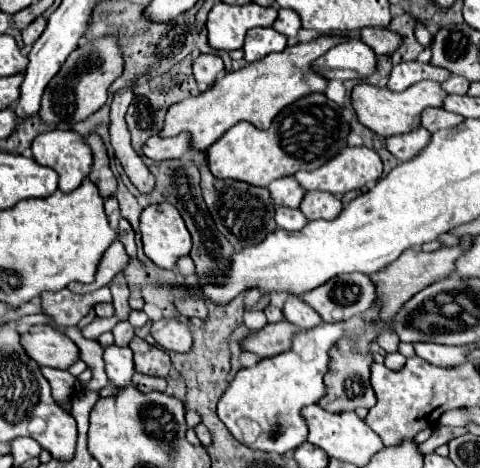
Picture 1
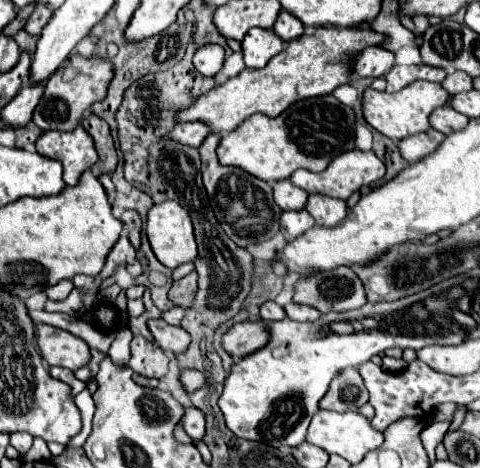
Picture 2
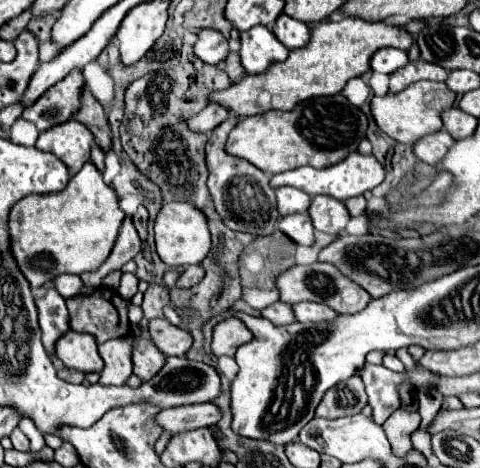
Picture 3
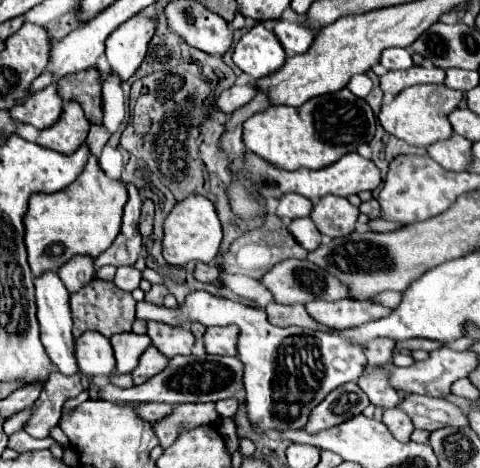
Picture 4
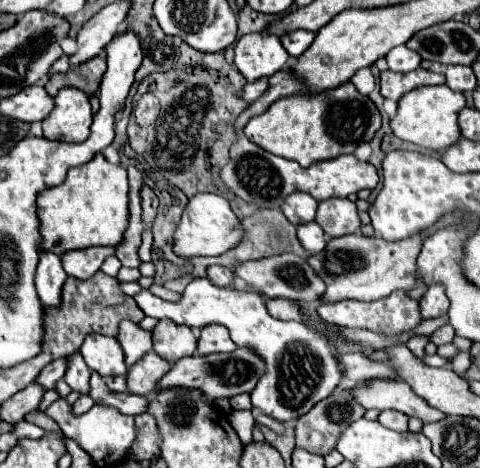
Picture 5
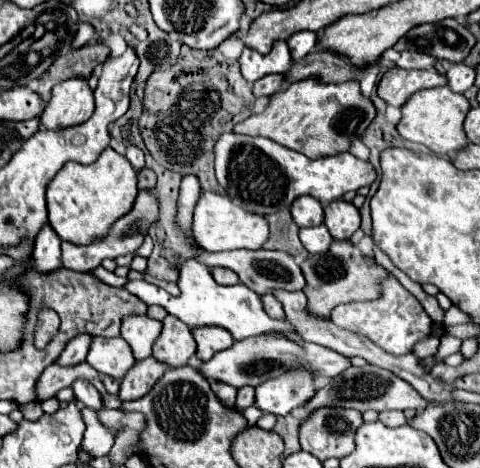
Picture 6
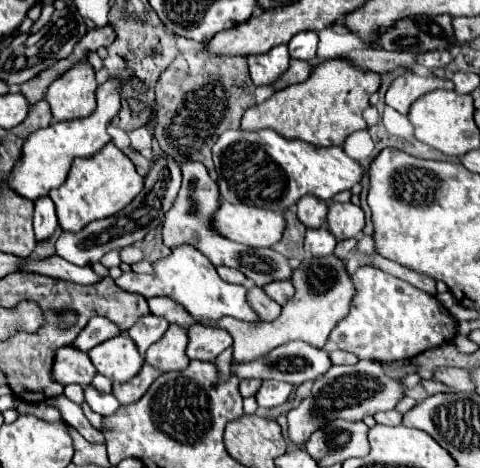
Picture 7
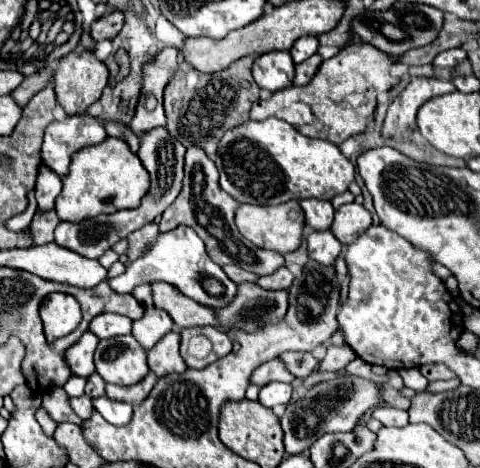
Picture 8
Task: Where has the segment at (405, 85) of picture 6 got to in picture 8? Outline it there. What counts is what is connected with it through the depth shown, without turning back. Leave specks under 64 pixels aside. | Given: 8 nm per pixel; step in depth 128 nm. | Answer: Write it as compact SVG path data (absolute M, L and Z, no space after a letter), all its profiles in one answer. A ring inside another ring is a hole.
M412 78L400 96L388 108L388 116L382 126L382 138L404 138L406 132L416 128L416 114L424 102L434 96L454 92L450 80L438 78Z

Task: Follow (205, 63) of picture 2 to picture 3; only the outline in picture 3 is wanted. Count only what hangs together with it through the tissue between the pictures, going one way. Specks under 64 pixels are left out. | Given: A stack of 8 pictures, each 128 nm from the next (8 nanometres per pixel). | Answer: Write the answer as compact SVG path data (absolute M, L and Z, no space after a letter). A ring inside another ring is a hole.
M202 28L198 32L198 40L194 44L194 52L206 64L218 64L228 56L228 40L222 36L220 30Z

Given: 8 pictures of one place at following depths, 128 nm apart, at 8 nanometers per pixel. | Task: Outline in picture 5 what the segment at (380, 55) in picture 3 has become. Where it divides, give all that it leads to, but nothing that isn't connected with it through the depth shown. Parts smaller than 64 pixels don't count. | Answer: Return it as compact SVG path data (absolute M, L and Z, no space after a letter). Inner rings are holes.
M396 46L394 50L388 52L386 62L392 72L412 72L412 70L420 68L422 56L416 54L414 50L408 50L406 46Z

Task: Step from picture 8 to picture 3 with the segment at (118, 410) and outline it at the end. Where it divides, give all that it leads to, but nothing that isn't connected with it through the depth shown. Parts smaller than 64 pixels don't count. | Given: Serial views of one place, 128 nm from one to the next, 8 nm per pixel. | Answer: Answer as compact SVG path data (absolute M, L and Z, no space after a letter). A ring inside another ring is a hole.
M48 286L46 294L36 300L38 320L42 330L42 344L48 356L56 358L56 342L70 330L70 316L66 308L66 298L54 286Z

